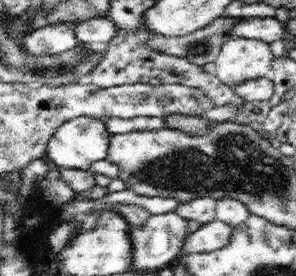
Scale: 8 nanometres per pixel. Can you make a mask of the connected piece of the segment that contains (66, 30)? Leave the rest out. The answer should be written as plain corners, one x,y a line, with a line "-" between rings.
78,21
49,25
38,30
27,29
22,37
22,45
30,55
48,56
66,52
80,45
74,33
76,24

